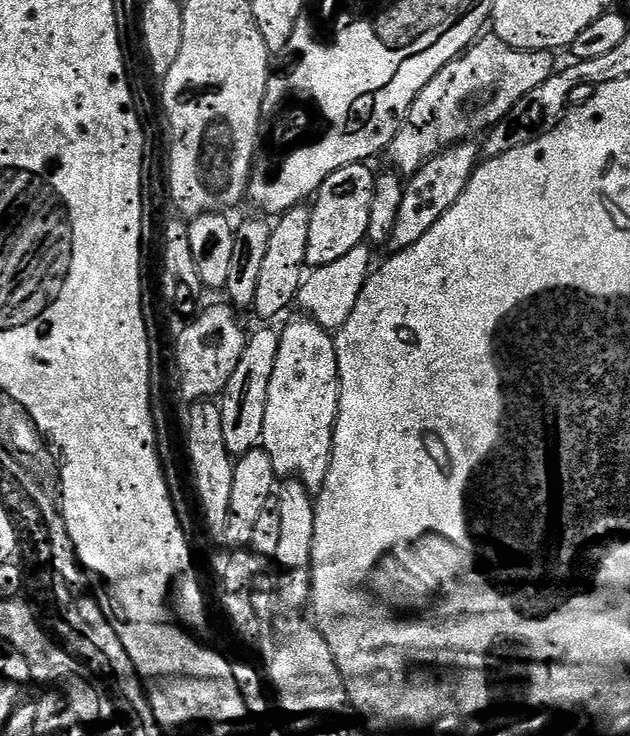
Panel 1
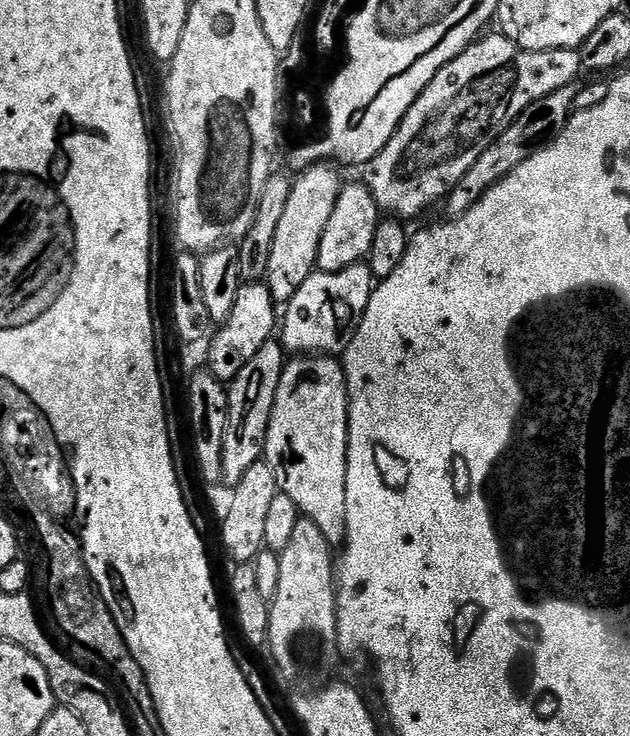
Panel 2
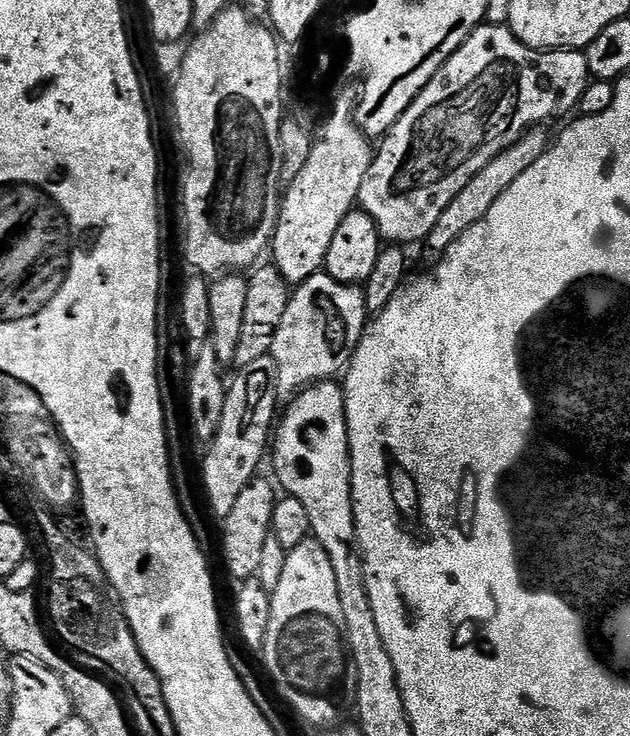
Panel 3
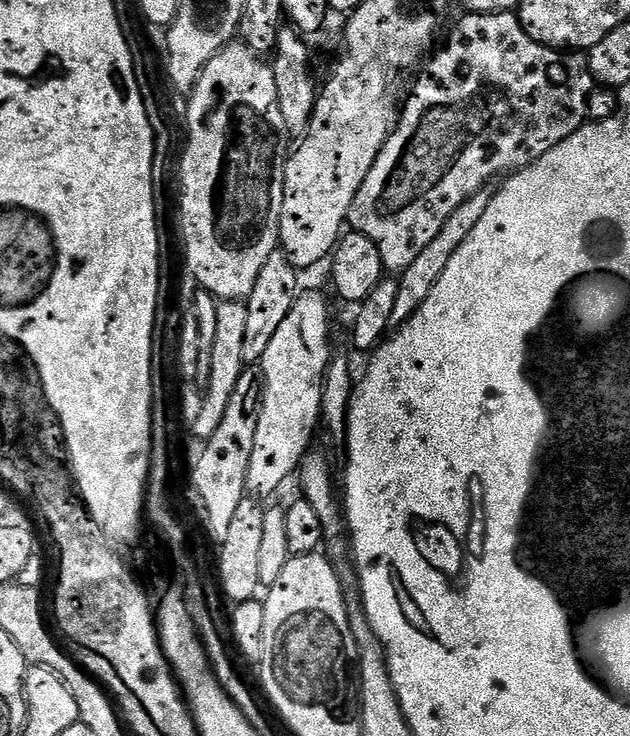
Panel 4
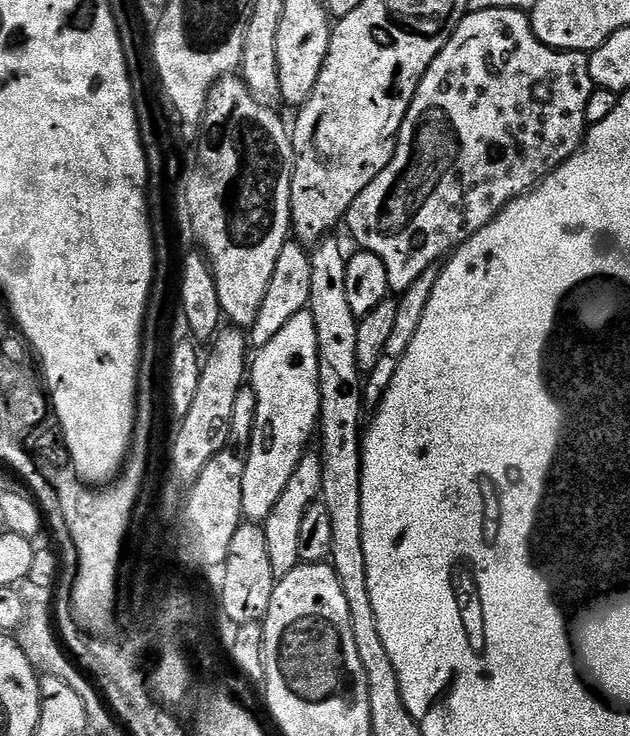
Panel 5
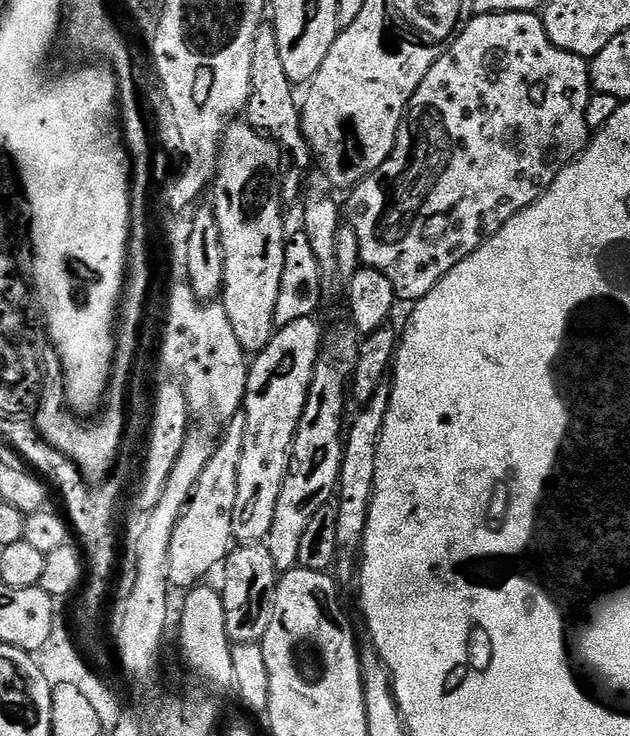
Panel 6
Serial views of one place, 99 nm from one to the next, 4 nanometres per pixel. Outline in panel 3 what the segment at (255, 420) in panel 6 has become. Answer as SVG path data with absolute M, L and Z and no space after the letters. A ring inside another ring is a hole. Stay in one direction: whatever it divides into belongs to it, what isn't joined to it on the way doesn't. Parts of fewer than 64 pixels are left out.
M321 270L306 282L295 285L288 297L286 314L278 322L278 330L272 339L271 358L276 363L276 390L281 397L291 398L301 388L309 388L322 380L331 380L347 369L348 362L355 352L358 342L364 336L370 314L364 305L364 289L355 284L343 284Z

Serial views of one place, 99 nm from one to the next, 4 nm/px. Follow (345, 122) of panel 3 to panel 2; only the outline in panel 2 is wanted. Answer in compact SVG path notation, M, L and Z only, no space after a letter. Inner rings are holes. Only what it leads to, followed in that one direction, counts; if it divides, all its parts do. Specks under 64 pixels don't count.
M328 162L314 164L299 173L300 177L292 180L292 193L286 202L286 210L278 221L278 231L274 234L274 246L270 249L270 266L266 283L270 294L277 305L286 306L294 294L317 271L316 259L318 246L322 242L322 234L326 230L326 222L330 222L330 214L334 214L334 202L338 202L338 194L342 187L342 179Z

